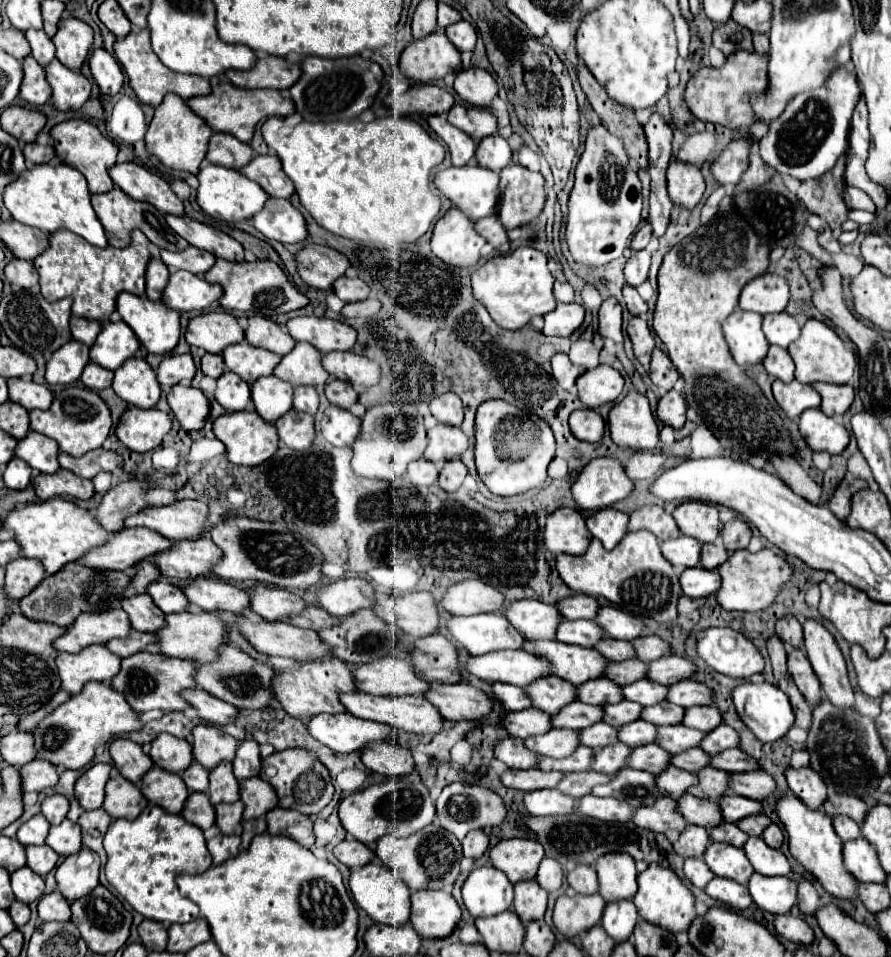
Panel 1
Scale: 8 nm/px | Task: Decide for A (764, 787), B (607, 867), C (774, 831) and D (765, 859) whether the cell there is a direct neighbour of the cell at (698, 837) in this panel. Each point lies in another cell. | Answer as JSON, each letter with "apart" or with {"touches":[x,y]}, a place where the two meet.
{"A":"apart","B":"apart","C":"apart","D":"apart"}

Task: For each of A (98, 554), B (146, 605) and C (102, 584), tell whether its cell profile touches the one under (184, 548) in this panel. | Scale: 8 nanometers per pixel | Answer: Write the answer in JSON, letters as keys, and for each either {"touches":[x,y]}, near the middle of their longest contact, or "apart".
{"A":{"touches":[163,551]},"B":"apart","C":"apart"}

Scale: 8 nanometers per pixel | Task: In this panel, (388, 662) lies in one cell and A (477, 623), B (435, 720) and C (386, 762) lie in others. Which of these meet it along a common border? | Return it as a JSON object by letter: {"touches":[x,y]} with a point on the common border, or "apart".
{"A":"apart","B":{"touches":[389,695]},"C":"apart"}

